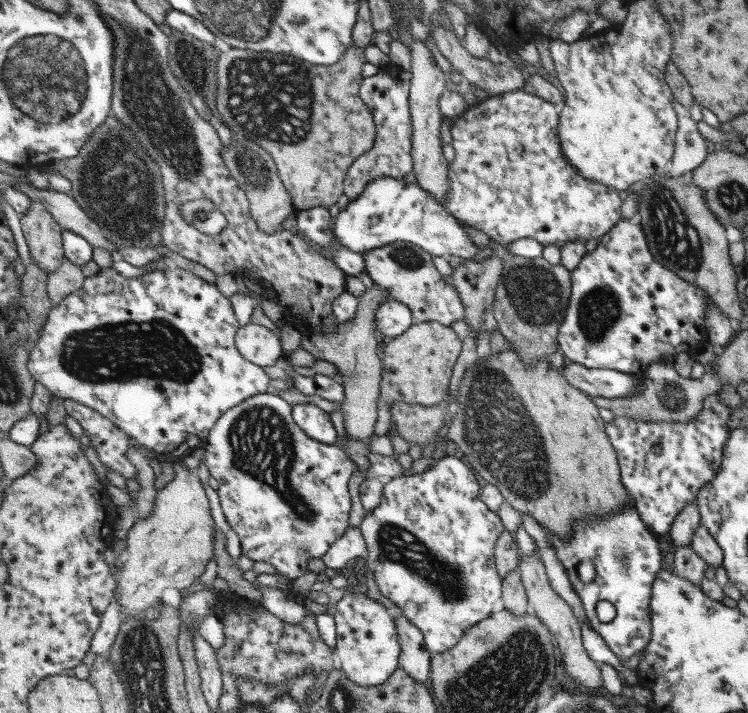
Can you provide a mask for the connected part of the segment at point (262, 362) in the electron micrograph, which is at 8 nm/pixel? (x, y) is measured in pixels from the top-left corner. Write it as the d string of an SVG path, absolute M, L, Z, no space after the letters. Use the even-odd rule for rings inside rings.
M259 324L239 325L236 344L243 357L259 366L273 366L284 354L280 335Z

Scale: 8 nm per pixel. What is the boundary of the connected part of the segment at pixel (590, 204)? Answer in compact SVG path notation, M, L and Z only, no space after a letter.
M523 89L488 96L476 102L455 120L452 146L455 158L450 164L447 209L465 226L486 233L503 243L521 238L538 240L542 245L557 244L563 249L573 240L595 240L610 232L622 219L625 194L611 186L588 180L564 154L560 138L561 106Z

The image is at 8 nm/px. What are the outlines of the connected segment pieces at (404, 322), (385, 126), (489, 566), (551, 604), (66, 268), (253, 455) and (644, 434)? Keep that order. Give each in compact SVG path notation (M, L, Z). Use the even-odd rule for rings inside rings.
M387 300L381 303L375 315L375 322L377 322L381 337L401 336L411 328L411 325L415 324L414 320L413 310L399 300Z
M394 64L381 68L374 77L364 77L361 95L374 115L378 133L373 149L355 160L347 172L344 190L350 201L356 201L362 196L367 184L377 178L390 176L390 178L403 179L405 174L413 172L414 125L410 112L411 82L412 71L398 69Z
M442 455L432 467L429 466L422 473L387 479L381 504L367 512L360 525L368 548L367 564L374 574L378 590L384 598L391 600L399 608L399 613L403 617L408 618L423 632L426 646L433 654L445 652L458 645L467 630L473 629L479 625L479 622L486 621L486 618L491 617L502 605L504 578L501 577L497 568L495 547L499 537L507 528L498 512L491 510L482 499L481 485L482 481L464 458Z
M533 554L533 556L521 555L520 560L520 573L522 574L522 581L526 588L526 594L528 595L528 602L530 605L529 613L535 617L540 618L541 622L547 626L547 629L551 632L556 646L559 652L563 655L561 661L564 664L564 669L567 675L574 679L577 683L582 684L588 690L599 690L603 688L603 672L601 672L601 664L595 662L585 646L583 646L582 640L582 624L577 620L571 606L551 588L549 584L549 576L545 572L545 566L539 558L539 554Z
M66 257L57 271L48 275L48 293L54 306L63 302L67 295L77 292L85 285L85 274L81 266L74 264Z
M267 392L227 410L211 429L205 446L205 464L217 480L222 510L238 535L241 554L268 562L291 581L307 572L307 562L323 558L349 526L351 494L349 480L355 464L336 445L311 438L294 419L294 406L274 392Z
M715 394L706 396L702 401L699 414L697 414L693 420L689 420L689 422L643 422L643 420L613 417L612 421L606 424L607 435L611 437L611 442L613 443L615 450L617 450L619 466L621 466L622 469L623 484L626 486L629 494L633 495L635 506L639 509L639 515L643 518L643 521L647 523L647 529L655 531L655 534L665 534L665 532L669 532L670 526L674 522L674 518L678 516L679 511L683 509L683 505L696 502L699 494L699 487L713 479L713 475L717 473L717 467L719 467L719 463L721 463L721 457L723 457L723 454L721 454L721 447L725 445L725 439L727 439L727 435L729 435L729 428L726 422L730 414L731 410L727 406L721 404L717 399L717 394ZM654 445L658 445L660 449L655 451L653 449Z

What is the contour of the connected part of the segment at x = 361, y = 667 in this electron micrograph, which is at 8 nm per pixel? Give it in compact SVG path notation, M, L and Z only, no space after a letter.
M355 588L341 598L334 613L336 622L335 655L338 668L361 686L385 684L400 668L401 644L396 618L385 604L369 598L362 588Z

